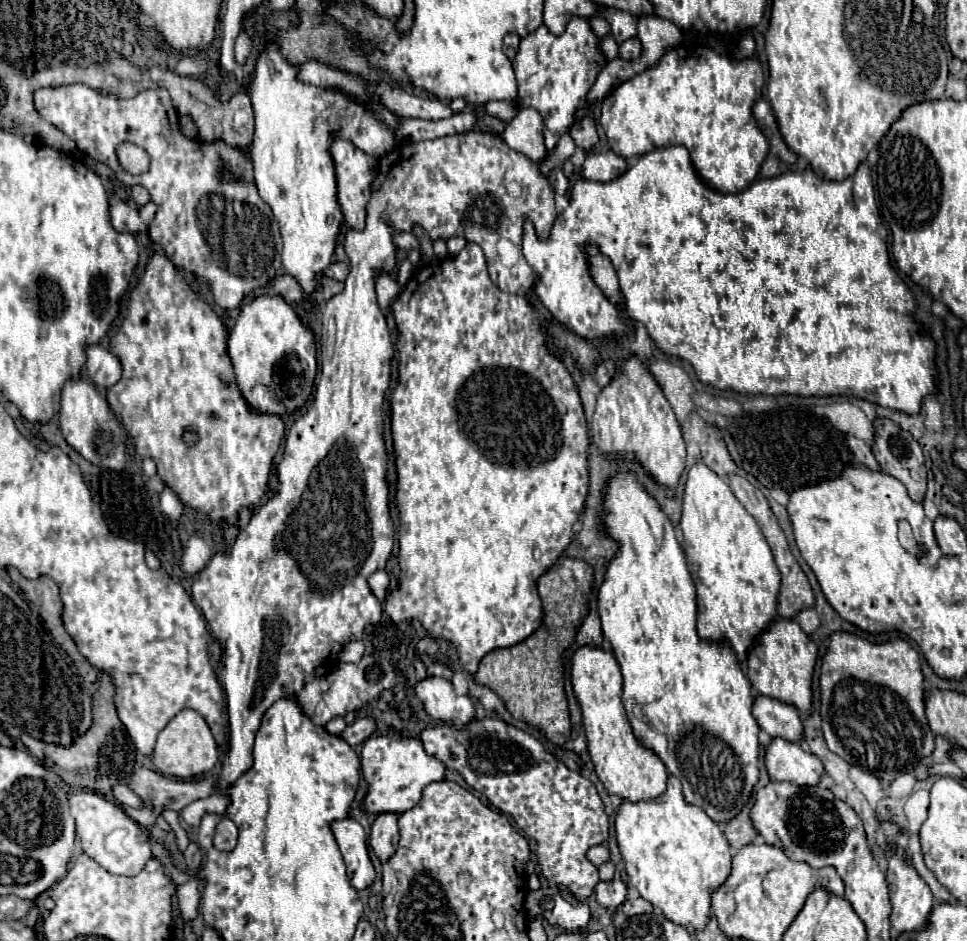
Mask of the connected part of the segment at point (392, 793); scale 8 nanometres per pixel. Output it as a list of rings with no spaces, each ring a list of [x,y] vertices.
[[[372,736],[362,748],[362,772],[368,782],[366,808],[368,812],[406,812],[418,804],[422,796],[422,786],[430,782],[444,780],[444,764],[434,756],[428,756],[416,738],[388,738]]]

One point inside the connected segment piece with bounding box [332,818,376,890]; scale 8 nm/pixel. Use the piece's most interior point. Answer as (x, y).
(349, 834)

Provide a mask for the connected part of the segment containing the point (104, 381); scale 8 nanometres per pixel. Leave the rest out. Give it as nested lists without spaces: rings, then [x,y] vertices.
[[[96,344],[86,348],[86,374],[98,388],[104,390],[118,382],[118,376],[122,376],[122,366],[114,354]]]

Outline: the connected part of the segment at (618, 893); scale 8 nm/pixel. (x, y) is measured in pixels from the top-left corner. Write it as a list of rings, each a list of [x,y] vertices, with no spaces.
[[[610,880],[610,882],[598,882],[596,884],[596,888],[594,888],[594,896],[596,896],[596,900],[602,904],[602,906],[606,906],[610,912],[614,912],[614,908],[616,906],[620,906],[624,900],[626,900],[626,892],[628,892],[628,888],[626,888],[626,884],[622,882],[622,880]]]

